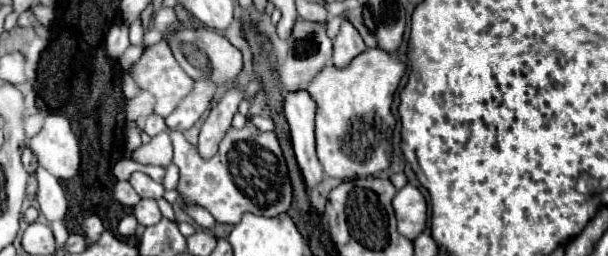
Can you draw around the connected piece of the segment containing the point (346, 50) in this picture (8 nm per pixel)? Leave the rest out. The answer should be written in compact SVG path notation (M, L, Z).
M343 21L341 31L337 33L337 37L333 41L333 65L347 67L347 63L351 63L351 59L355 59L365 49L367 47L365 47L361 35L357 33L357 29L349 21Z

